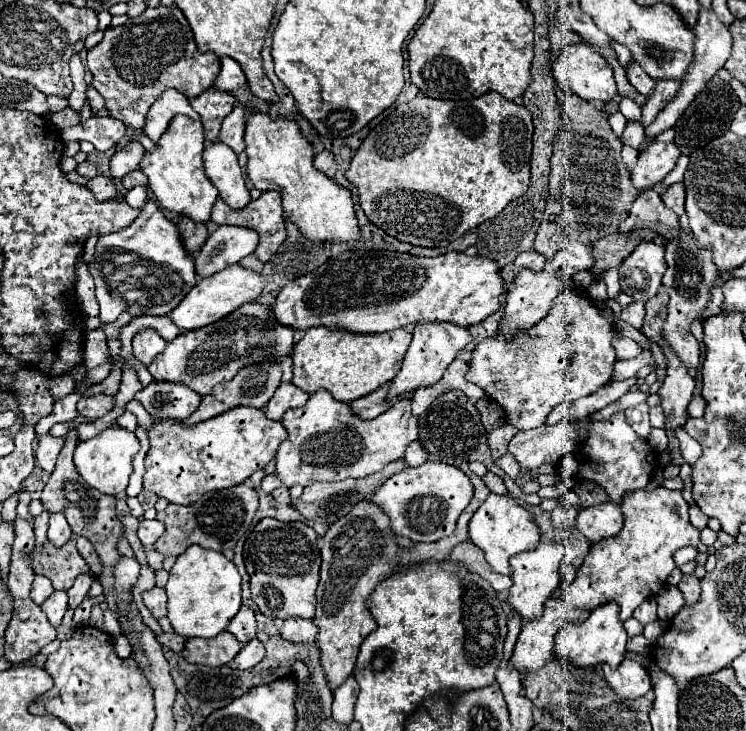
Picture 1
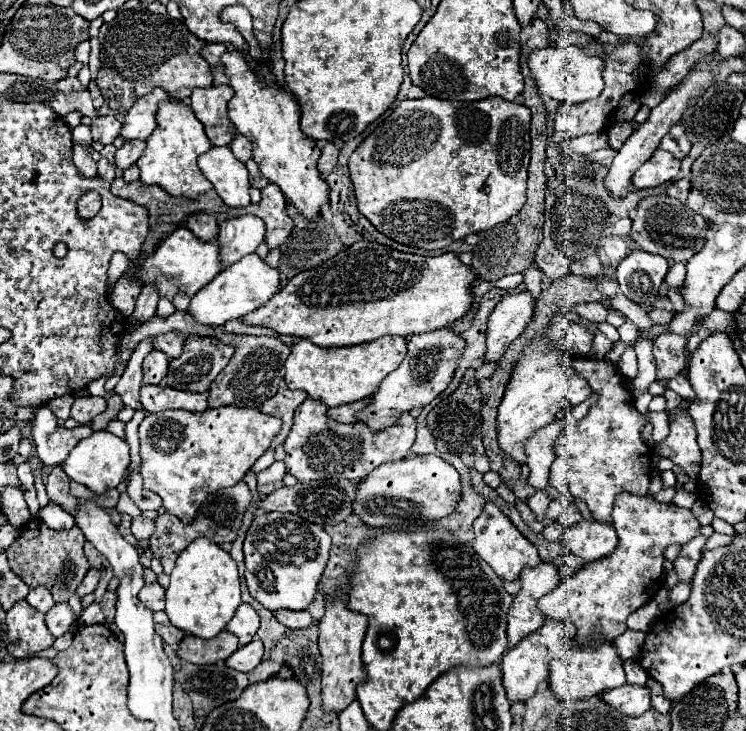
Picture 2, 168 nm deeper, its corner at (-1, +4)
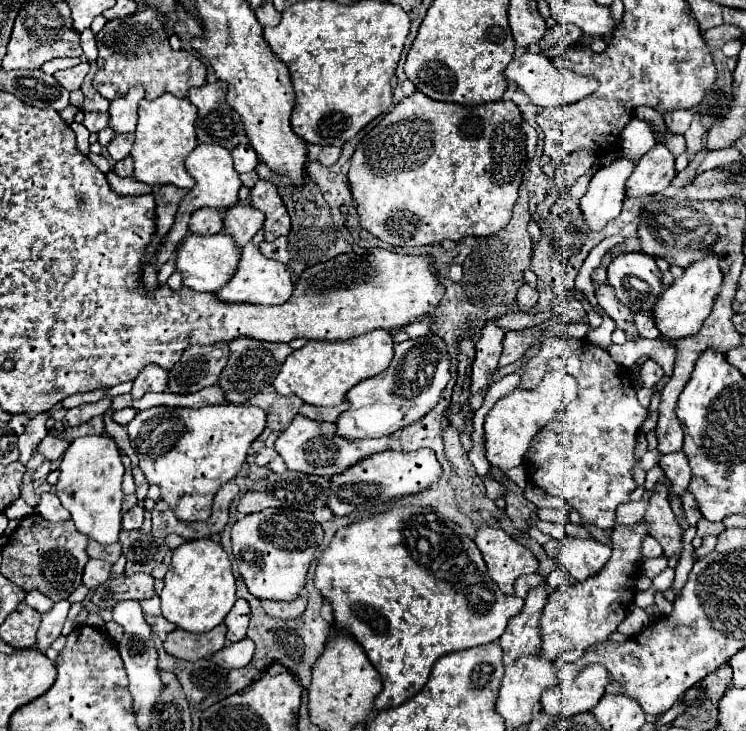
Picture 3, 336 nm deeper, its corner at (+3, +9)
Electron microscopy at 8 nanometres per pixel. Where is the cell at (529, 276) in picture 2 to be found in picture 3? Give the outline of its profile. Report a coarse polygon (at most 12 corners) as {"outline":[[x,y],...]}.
{"outline":[[524,283],[518,289],[518,305],[528,311],[538,301],[538,289]]}

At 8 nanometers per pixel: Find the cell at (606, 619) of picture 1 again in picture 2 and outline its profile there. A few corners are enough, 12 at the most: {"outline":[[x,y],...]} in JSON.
{"outline":[[612,644],[552,662],[548,686],[574,704],[626,682]]}

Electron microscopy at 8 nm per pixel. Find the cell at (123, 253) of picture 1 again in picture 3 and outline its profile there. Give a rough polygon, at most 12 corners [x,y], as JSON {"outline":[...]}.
{"outline":[[188,233],[176,271],[194,291],[218,291],[240,249],[226,233]]}

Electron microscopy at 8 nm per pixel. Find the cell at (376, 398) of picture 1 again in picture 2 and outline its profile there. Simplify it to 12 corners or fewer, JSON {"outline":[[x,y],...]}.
{"outline":[[370,402],[352,404],[328,408],[328,418],[336,422],[356,422],[354,414]]}

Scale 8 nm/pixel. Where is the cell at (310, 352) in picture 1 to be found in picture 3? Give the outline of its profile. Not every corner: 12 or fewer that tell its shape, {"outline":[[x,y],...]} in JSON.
{"outline":[[390,331],[308,341],[274,379],[276,393],[336,407],[388,369]]}

